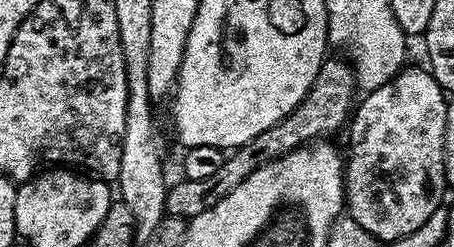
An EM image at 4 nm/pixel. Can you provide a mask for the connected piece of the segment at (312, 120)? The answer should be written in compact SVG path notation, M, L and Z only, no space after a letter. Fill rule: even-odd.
M327 56L323 59L321 68L317 72L317 80L311 86L311 91L293 108L289 116L285 116L273 128L265 128L261 136L249 140L244 146L238 147L226 155L221 168L214 176L208 176L205 180L189 180L180 177L179 182L172 181L167 188L167 214L173 218L186 218L188 220L201 216L217 200L221 200L245 176L249 176L257 168L261 168L274 158L285 156L289 152L298 150L300 146L306 146L316 140L326 139L327 134L335 134L339 129L348 125L353 111L357 105L357 87L355 85L355 68L350 61Z

